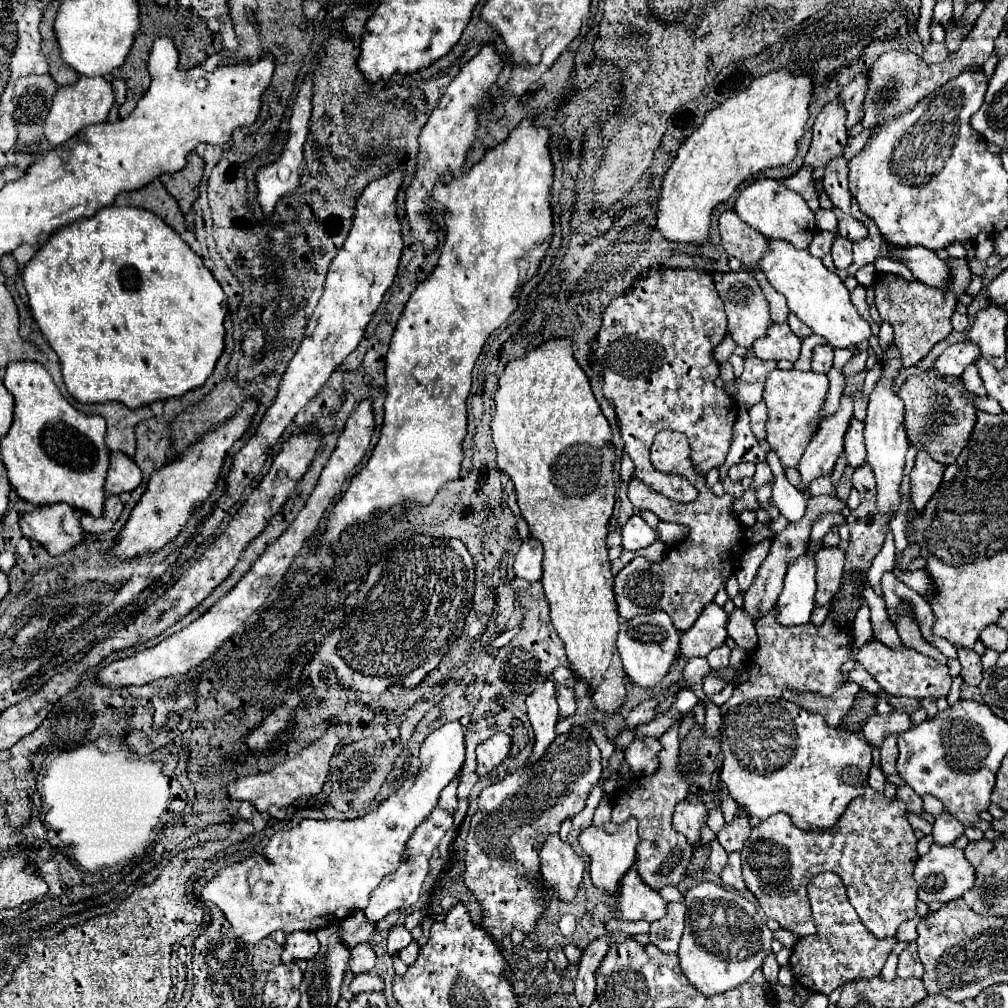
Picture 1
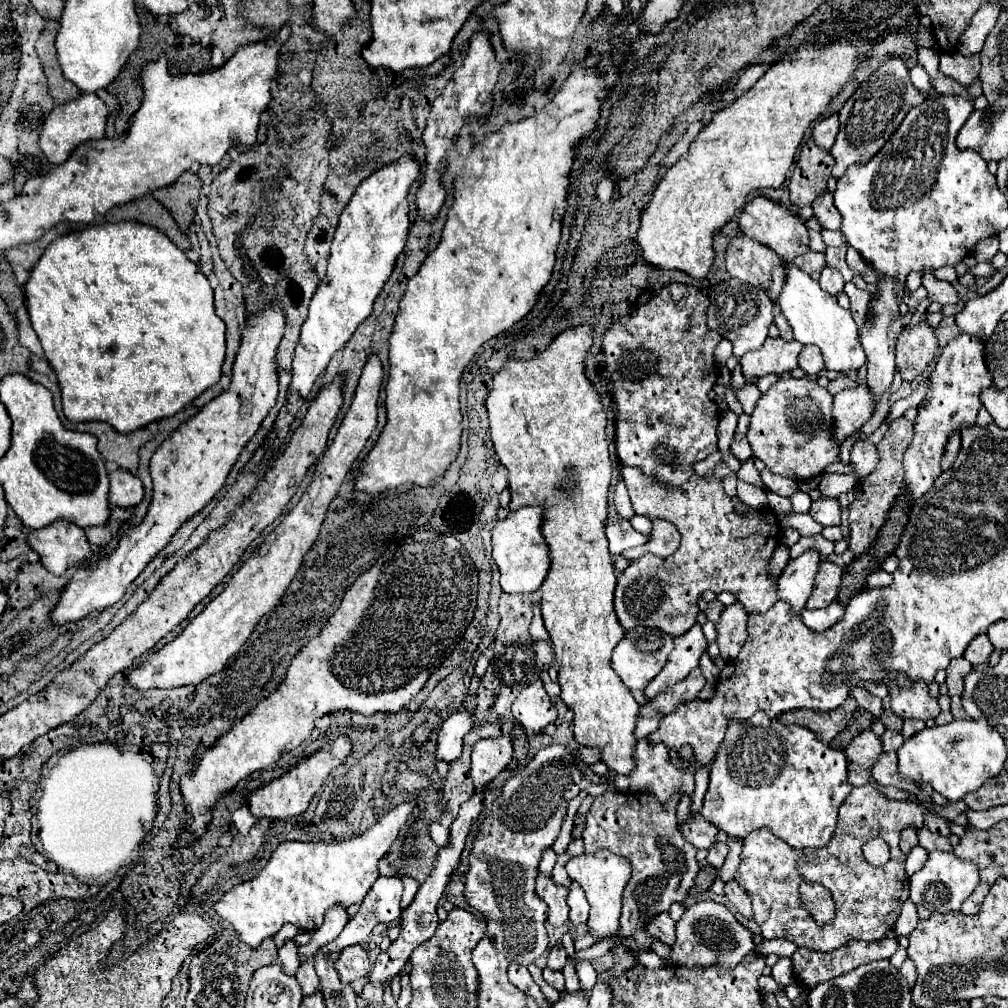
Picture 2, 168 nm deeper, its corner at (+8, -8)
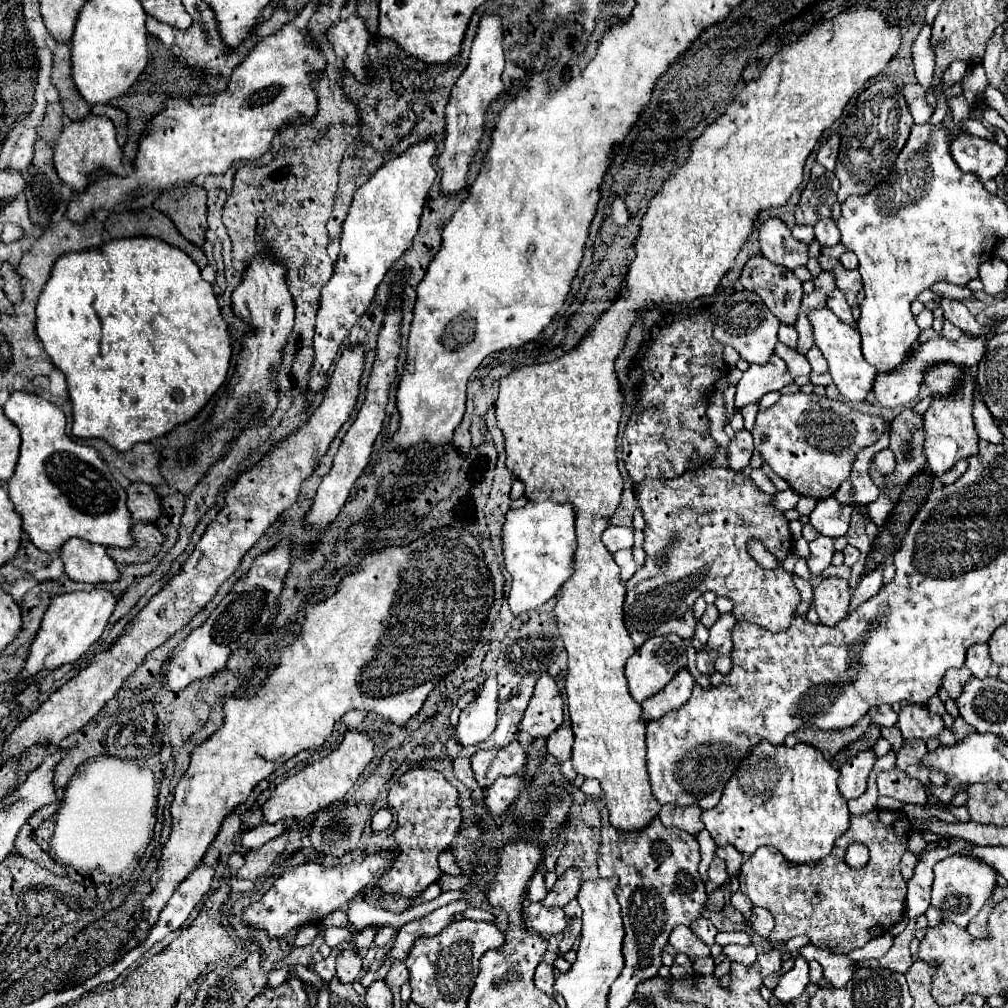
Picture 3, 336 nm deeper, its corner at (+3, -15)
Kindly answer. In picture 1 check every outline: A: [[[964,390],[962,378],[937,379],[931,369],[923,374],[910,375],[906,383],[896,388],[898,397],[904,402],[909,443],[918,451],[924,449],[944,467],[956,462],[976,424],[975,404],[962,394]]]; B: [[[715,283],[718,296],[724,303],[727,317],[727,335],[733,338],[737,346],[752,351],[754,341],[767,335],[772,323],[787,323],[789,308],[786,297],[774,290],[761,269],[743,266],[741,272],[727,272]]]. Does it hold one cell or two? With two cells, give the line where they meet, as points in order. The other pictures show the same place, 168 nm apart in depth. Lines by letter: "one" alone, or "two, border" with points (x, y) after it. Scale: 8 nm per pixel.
A: one
B: two, border (742, 269), (749, 271), (756, 278), (767, 301), (769, 316), (773, 322)

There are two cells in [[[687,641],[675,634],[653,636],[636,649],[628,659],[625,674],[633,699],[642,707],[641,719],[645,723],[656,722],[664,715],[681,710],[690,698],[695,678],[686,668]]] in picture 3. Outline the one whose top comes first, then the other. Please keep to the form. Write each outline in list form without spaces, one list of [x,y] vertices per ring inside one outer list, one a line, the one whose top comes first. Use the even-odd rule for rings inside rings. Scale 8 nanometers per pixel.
[[[675,634],[653,636],[645,641],[640,649],[636,649],[633,656],[628,659],[625,666],[625,674],[629,691],[637,703],[645,702],[645,699],[653,697],[658,691],[668,686],[676,675],[680,674],[687,665],[687,641]]]
[[[687,668],[681,670],[668,686],[658,691],[657,694],[641,703],[641,719],[645,723],[656,722],[664,718],[664,715],[681,710],[681,706],[690,698],[695,678]]]

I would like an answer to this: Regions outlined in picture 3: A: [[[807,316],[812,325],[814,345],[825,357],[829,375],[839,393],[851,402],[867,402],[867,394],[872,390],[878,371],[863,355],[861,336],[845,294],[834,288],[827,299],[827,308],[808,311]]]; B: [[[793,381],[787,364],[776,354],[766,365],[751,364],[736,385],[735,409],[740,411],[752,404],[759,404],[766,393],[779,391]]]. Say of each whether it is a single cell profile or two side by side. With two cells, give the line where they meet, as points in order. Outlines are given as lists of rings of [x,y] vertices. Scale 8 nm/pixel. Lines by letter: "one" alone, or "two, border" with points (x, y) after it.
A: two, border (827, 308), (843, 322), (856, 327)
B: one

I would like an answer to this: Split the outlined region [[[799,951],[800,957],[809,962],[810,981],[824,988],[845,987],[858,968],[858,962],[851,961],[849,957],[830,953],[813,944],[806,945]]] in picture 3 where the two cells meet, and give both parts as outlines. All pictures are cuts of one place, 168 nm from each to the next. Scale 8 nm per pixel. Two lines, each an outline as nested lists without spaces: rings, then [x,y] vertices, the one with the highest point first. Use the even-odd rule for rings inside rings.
[[[813,944],[806,945],[799,951],[800,957],[807,959],[807,962],[815,960],[823,966],[824,982],[829,984],[830,988],[845,987],[858,968],[858,962],[851,961],[849,957],[830,953],[830,951],[815,947]]]
[[[812,960],[809,962],[809,978],[812,983],[815,983],[824,988],[830,988],[829,984],[824,982],[823,966],[818,961]]]

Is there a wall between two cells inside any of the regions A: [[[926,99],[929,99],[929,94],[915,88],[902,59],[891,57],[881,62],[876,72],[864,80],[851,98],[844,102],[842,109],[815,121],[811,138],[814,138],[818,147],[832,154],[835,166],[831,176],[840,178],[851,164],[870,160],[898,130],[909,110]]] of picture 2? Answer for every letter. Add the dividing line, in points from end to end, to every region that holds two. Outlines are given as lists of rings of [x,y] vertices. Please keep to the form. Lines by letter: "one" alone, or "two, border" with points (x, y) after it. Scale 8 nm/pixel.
A: two, border (837, 113), (839, 128), (834, 143), (829, 150)

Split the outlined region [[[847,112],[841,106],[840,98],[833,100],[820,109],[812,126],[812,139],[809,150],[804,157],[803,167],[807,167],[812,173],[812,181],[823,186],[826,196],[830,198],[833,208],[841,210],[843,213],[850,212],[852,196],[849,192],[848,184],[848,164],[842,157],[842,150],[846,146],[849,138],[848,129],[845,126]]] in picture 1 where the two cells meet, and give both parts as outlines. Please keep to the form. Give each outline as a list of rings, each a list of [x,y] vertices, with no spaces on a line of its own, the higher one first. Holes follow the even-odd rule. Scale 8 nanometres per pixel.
[[[840,98],[833,100],[820,109],[812,126],[812,139],[804,157],[803,167],[812,173],[812,181],[820,183],[825,168],[836,157],[842,155],[849,138],[845,126],[847,112],[841,106]]]
[[[840,155],[836,157],[825,168],[822,184],[826,196],[830,198],[833,208],[841,210],[843,213],[850,212],[852,196],[849,192],[848,184],[848,164],[849,162]]]

